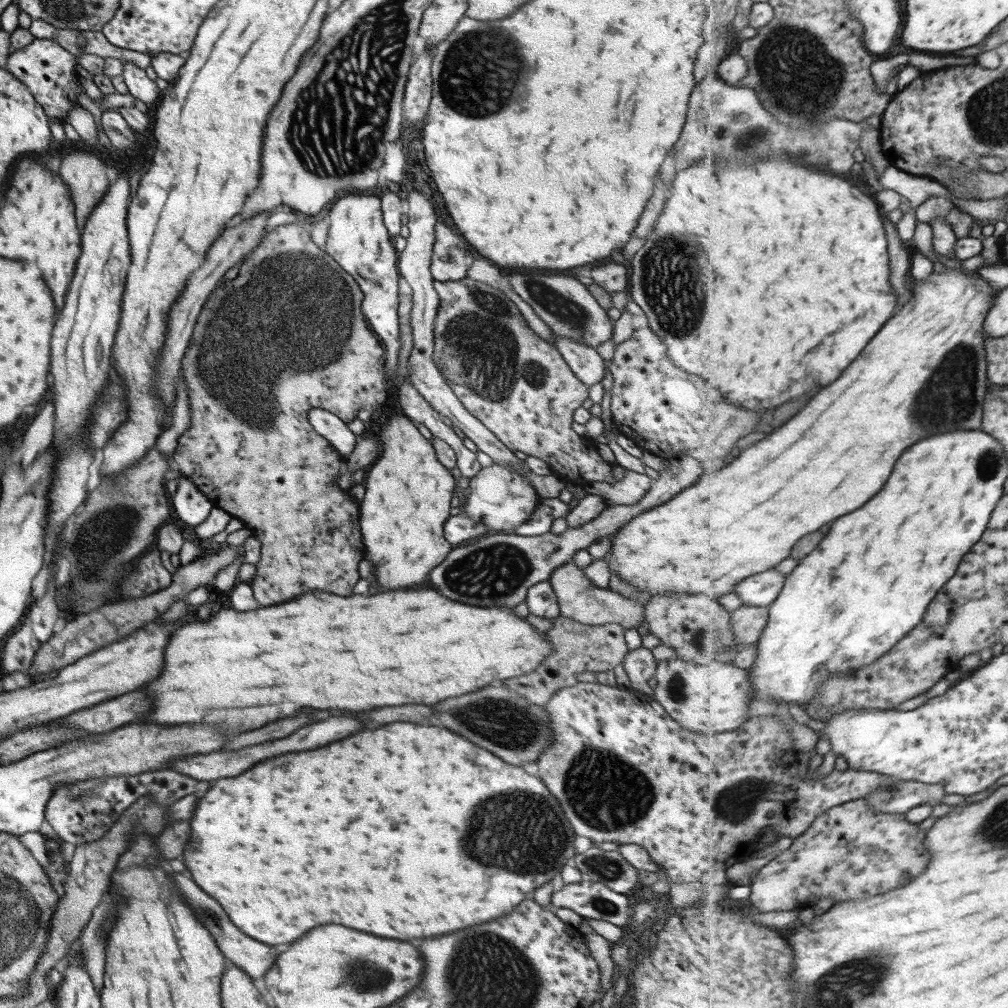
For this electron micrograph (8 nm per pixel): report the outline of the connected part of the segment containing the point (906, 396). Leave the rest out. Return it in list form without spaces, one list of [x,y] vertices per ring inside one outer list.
[[[945,267],[945,271],[941,273],[929,272],[924,280],[917,279],[911,297],[912,302],[898,314],[898,318],[894,318],[894,322],[890,322],[890,326],[886,328],[888,332],[882,330],[882,334],[878,334],[878,338],[874,338],[874,342],[866,348],[866,354],[862,354],[862,358],[858,358],[858,362],[854,362],[854,366],[850,366],[850,370],[846,370],[846,374],[842,374],[842,378],[838,382],[824,388],[810,402],[810,408],[800,412],[798,418],[790,420],[782,430],[774,432],[766,442],[762,440],[756,446],[745,451],[737,449],[731,453],[724,453],[717,467],[707,470],[692,486],[685,488],[670,500],[642,511],[642,514],[632,517],[630,521],[622,525],[620,531],[614,534],[614,539],[611,539],[610,552],[604,558],[610,564],[611,572],[620,576],[630,586],[644,590],[652,596],[656,594],[670,594],[670,596],[704,594],[709,597],[714,595],[721,597],[732,594],[746,578],[774,569],[778,564],[782,564],[784,560],[792,557],[794,546],[806,534],[818,532],[828,522],[834,522],[840,516],[846,516],[846,514],[862,508],[864,504],[868,504],[868,500],[872,500],[886,486],[886,482],[894,474],[898,460],[902,458],[902,454],[910,446],[914,446],[920,440],[930,438],[934,434],[982,429],[985,425],[985,404],[989,394],[988,390],[990,390],[988,382],[991,381],[989,378],[989,355],[985,347],[986,331],[982,332],[982,328],[985,328],[986,319],[990,316],[990,312],[998,300],[998,295],[1000,292],[994,290],[990,280],[985,279],[980,274],[968,275],[963,267]]]

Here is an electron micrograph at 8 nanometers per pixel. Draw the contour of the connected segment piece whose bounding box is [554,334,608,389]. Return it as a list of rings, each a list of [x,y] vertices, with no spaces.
[[[554,335],[554,346],[562,354],[576,378],[580,378],[589,389],[604,378],[608,363],[597,353],[597,350],[574,342],[568,336]]]

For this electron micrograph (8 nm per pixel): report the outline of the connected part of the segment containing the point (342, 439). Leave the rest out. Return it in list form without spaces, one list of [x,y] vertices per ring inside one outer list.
[[[310,409],[308,420],[310,420],[312,428],[328,439],[338,450],[340,456],[347,458],[353,453],[360,438],[338,416],[324,409]]]

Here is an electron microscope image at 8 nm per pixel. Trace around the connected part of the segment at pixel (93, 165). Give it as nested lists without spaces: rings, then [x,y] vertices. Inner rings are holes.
[[[77,147],[61,161],[59,176],[74,202],[80,232],[90,212],[106,197],[112,172],[94,152]]]

